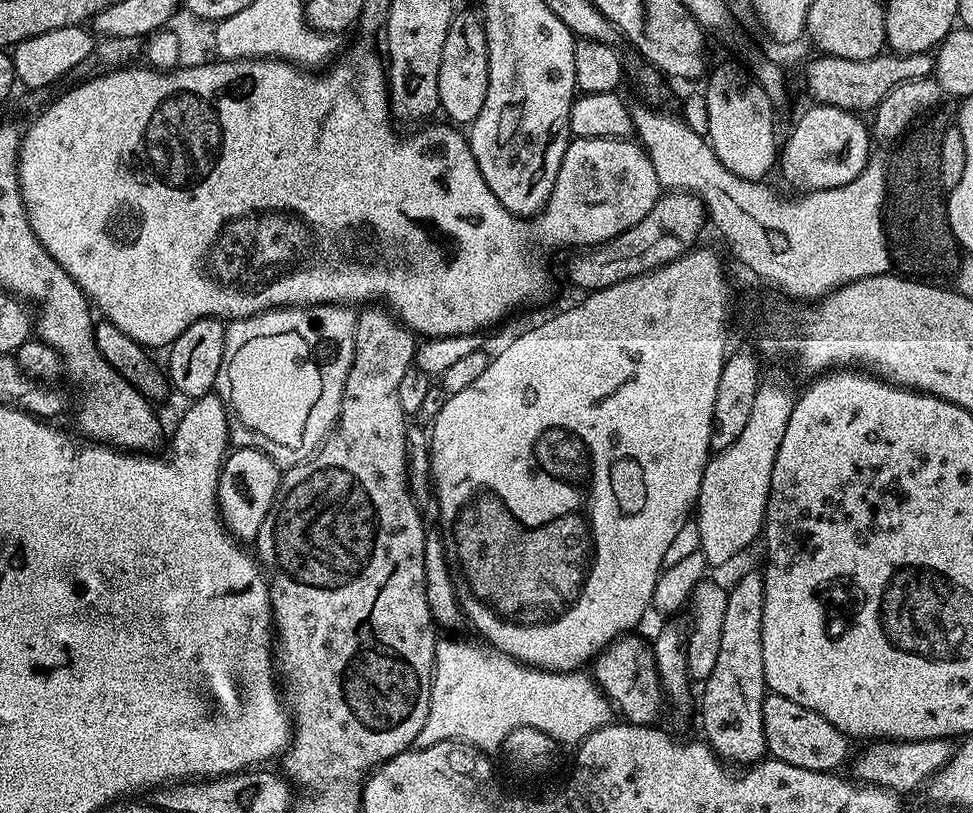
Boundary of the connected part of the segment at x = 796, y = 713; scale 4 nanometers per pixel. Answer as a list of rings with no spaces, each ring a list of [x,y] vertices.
[[[775,694],[765,695],[764,733],[769,749],[774,750],[775,759],[790,762],[790,766],[802,766],[802,770],[832,772],[839,769],[836,767],[844,759],[845,761],[849,759],[849,737],[834,726],[830,726],[830,722],[822,718],[822,714],[814,710],[806,710],[806,706],[798,706],[798,702],[790,702],[790,698],[782,698]]]

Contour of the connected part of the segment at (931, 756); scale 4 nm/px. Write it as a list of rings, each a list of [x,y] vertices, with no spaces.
[[[877,739],[864,748],[851,761],[851,775],[857,781],[873,784],[876,788],[888,788],[897,794],[923,789],[927,781],[941,772],[952,761],[954,744],[947,740],[882,740]]]

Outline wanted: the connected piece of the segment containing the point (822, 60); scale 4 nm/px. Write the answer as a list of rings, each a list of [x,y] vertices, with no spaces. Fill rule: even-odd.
[[[929,53],[881,54],[869,60],[851,60],[818,54],[804,68],[804,84],[816,104],[825,104],[857,114],[871,113],[902,82],[926,80],[933,75],[934,60]]]

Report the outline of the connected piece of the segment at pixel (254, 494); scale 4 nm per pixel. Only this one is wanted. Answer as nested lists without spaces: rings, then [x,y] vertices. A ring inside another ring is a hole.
[[[241,446],[233,447],[224,458],[224,465],[220,468],[220,482],[216,497],[220,502],[220,513],[224,517],[224,524],[228,531],[241,542],[255,541],[256,536],[262,530],[262,522],[266,522],[266,514],[270,514],[272,503],[276,501],[276,495],[280,489],[281,465],[277,464],[271,456],[267,456],[262,450]]]

